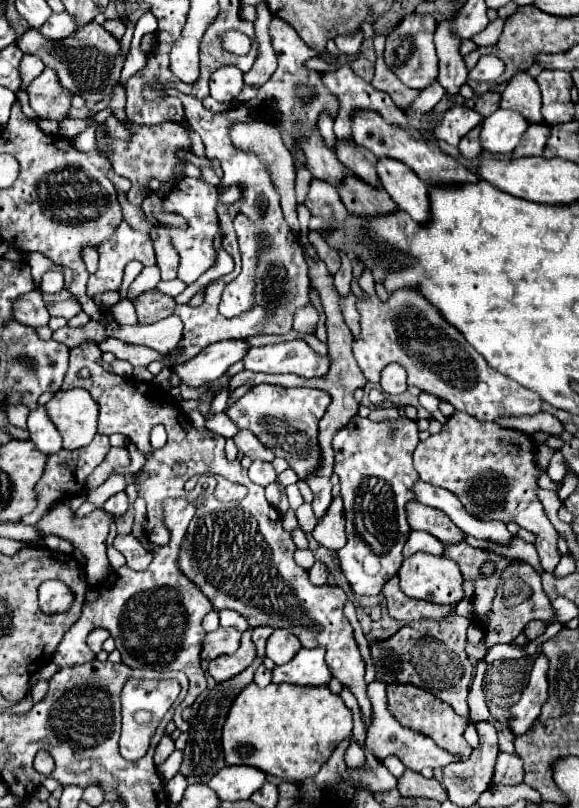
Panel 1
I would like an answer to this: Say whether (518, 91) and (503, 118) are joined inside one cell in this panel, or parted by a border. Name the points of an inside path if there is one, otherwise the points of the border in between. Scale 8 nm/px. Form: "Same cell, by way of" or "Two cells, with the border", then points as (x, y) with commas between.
Two cells, with the border (500, 108), (510, 109), (513, 111), (520, 111), (526, 117), (526, 120), (529, 120), (532, 124)

